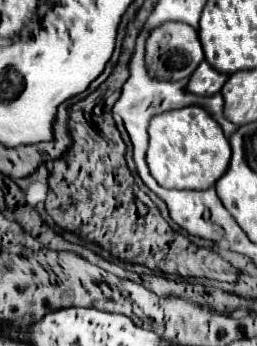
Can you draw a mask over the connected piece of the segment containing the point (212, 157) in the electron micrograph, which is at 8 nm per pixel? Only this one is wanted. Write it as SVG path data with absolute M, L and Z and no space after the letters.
M186 106L158 114L148 126L150 148L146 152L146 164L152 178L162 188L178 190L208 190L226 172L230 164L230 144L222 134L222 128L200 106Z

